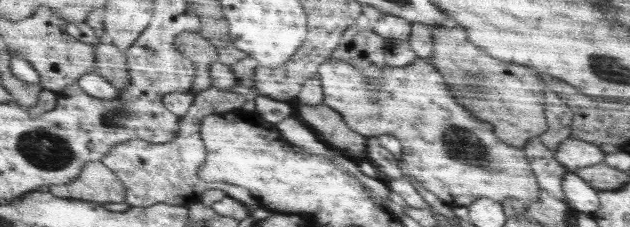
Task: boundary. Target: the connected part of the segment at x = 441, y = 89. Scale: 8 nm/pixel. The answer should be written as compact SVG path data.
M416 57L408 66L382 68L380 86L373 85L366 74L354 68L354 65L338 60L328 59L322 63L318 67L317 77L325 91L324 103L328 107L340 112L346 124L362 135L392 135L398 138L403 149L401 160L397 161L401 175L418 180L424 189L451 207L468 207L476 199L482 198L500 204L516 199L527 207L530 203L538 203L541 198L541 187L529 160L525 158L525 152L501 141L490 123L477 119L468 108L458 103L438 68L424 59Z

